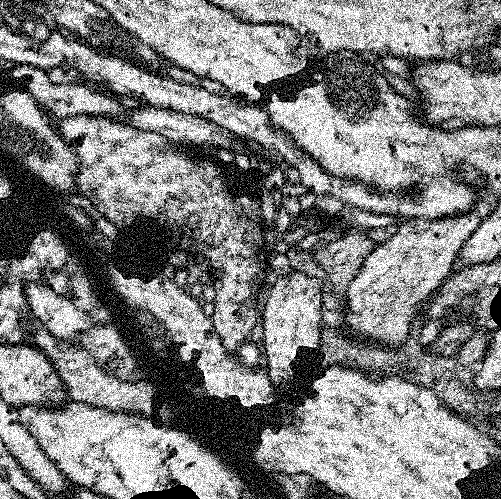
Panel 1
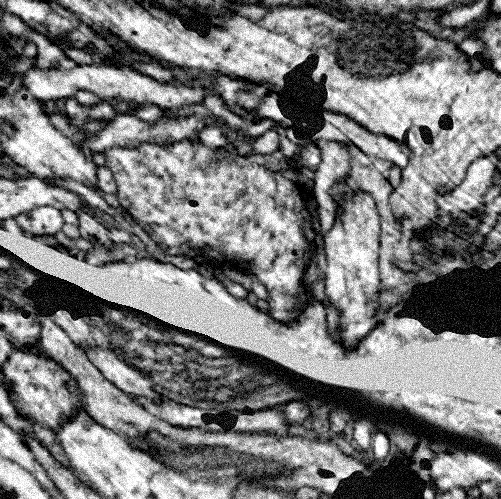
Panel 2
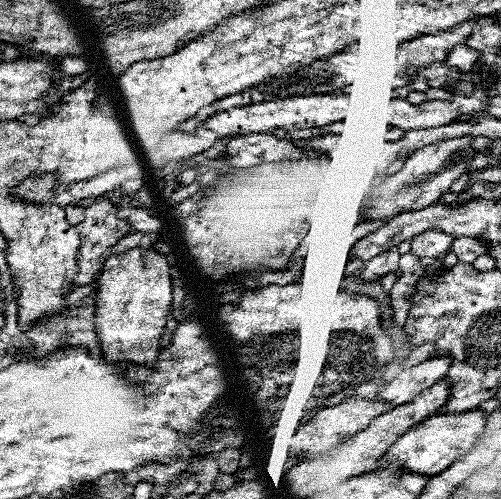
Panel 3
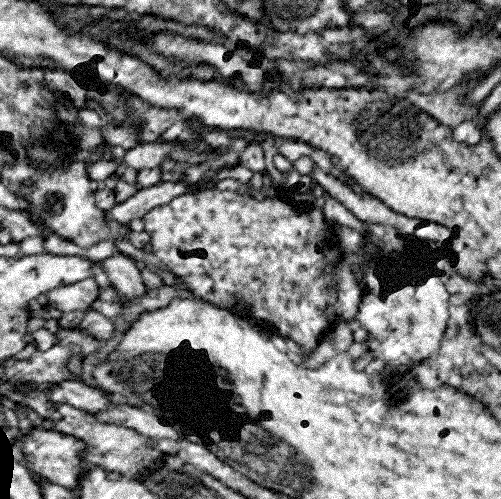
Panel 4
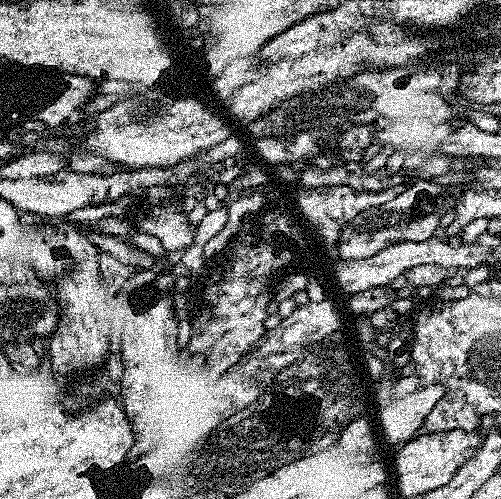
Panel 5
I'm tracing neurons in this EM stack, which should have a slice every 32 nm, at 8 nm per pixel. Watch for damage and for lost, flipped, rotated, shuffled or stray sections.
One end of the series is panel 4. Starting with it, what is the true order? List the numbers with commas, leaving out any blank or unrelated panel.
4, 2, 3, 1, 5

